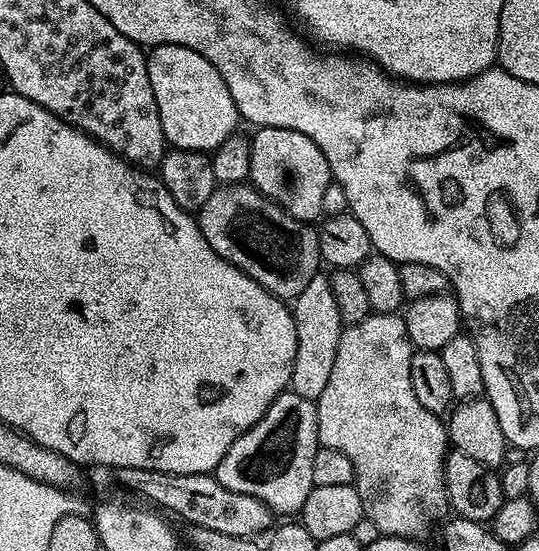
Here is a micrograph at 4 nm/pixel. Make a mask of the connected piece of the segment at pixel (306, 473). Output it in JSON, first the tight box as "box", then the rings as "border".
{"box":[214,392,319,516],"border":[[[285,392],[272,401],[258,424],[230,444],[214,476],[230,492],[242,492],[265,502],[277,515],[296,516],[312,491],[314,456],[319,446],[315,401]]]}

